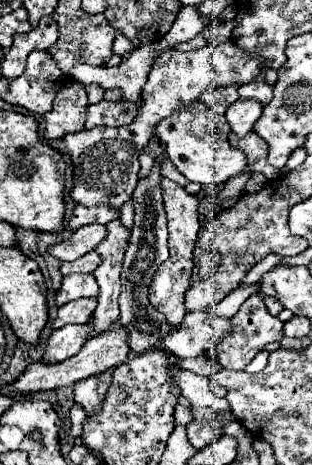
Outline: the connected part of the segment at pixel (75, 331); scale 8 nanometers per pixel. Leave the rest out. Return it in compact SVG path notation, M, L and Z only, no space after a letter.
M62 326L54 330L46 342L42 364L58 364L70 356L74 356L90 336L88 326Z

